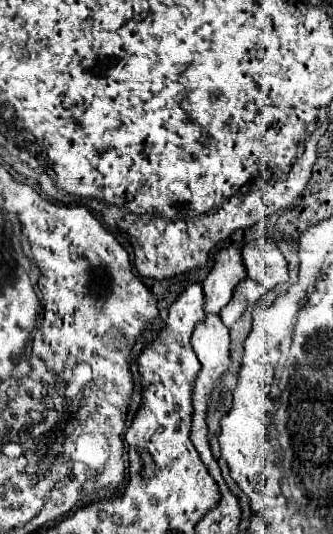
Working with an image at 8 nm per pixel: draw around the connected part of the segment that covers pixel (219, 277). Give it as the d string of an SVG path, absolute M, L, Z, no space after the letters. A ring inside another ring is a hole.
M237 245L221 249L215 257L215 267L203 281L205 291L205 315L219 315L221 309L233 297L239 281L247 279L245 265L241 261L241 251Z

